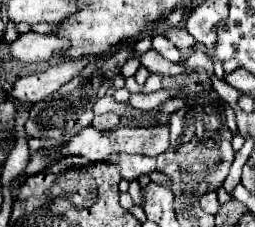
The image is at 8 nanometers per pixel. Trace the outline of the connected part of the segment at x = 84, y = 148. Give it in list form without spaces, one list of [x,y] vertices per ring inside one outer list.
[[[162,122],[160,126],[150,126],[150,128],[146,128],[146,126],[118,126],[114,130],[108,130],[108,132],[102,132],[102,130],[88,126],[88,128],[80,130],[76,136],[72,136],[66,142],[66,146],[60,150],[60,154],[56,154],[54,158],[66,156],[66,154],[78,154],[78,156],[84,156],[92,162],[98,162],[98,160],[102,160],[102,156],[108,156],[110,152],[134,152],[134,154],[158,156],[158,154],[168,152],[168,148],[170,148],[168,134],[170,134],[170,128],[166,122]]]

